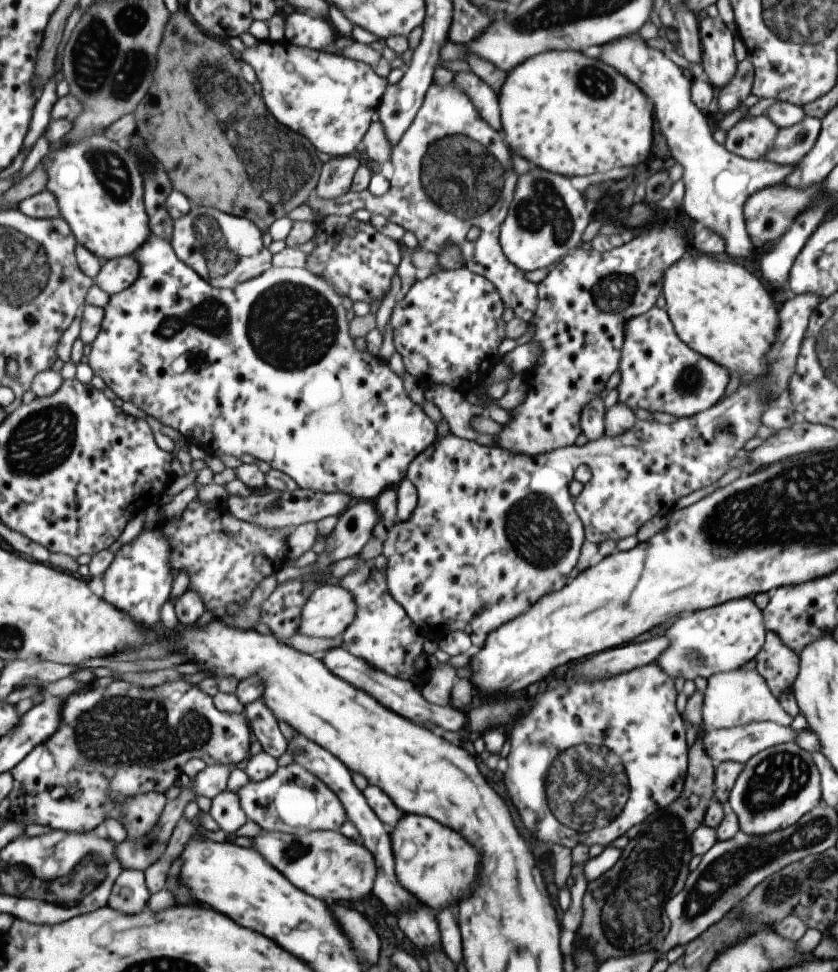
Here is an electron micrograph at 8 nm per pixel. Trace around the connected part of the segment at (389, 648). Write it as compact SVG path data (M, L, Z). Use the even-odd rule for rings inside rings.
M356 557L355 570L338 580L338 586L352 597L355 611L352 622L343 630L340 648L349 655L361 658L367 665L375 666L402 680L415 680L419 673L413 670L413 660L423 654L423 638L407 614L389 595L384 572L373 564Z

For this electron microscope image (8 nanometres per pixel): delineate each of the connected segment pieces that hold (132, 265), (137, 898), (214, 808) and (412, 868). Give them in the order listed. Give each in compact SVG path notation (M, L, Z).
M131 255L101 261L94 284L111 297L128 288L138 276L138 265Z
M123 869L113 882L106 906L125 915L135 914L146 909L147 896L149 892L143 884L143 871Z
M229 791L221 792L211 799L208 813L219 827L221 837L231 836L246 820L236 794Z
M405 814L397 820L389 838L395 860L395 878L419 902L433 910L441 910L441 906L471 890L471 882L475 882L477 874L477 854L453 830L425 816Z

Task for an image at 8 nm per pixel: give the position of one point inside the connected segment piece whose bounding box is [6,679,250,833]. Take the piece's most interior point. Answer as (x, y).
(116, 740)

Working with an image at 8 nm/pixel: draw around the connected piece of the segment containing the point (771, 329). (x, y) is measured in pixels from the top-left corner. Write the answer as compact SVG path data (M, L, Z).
M690 250L665 270L662 277L661 300L663 310L668 315L677 337L690 350L725 367L730 375L737 372L740 384L745 385L764 375L765 352L776 338L778 306L773 306L771 296L767 292L769 290L759 276L745 270L743 266L727 260L713 260L711 255L695 254Z

